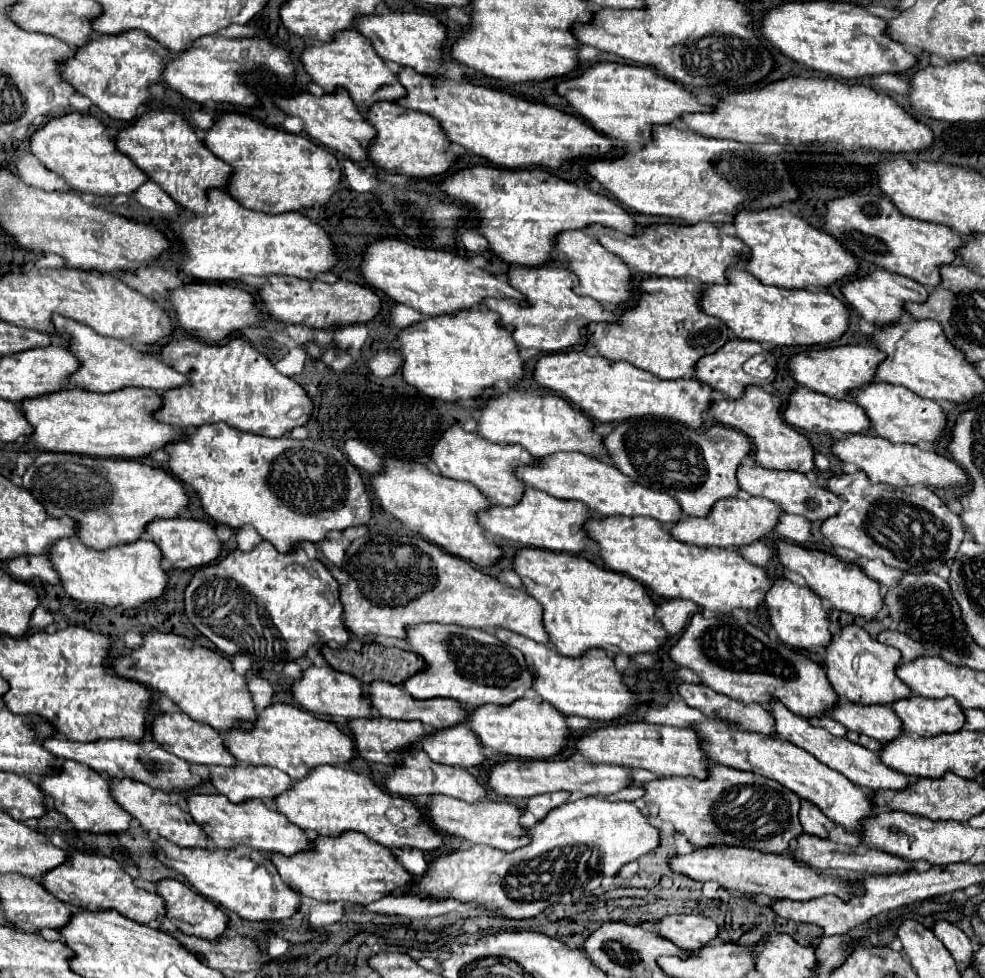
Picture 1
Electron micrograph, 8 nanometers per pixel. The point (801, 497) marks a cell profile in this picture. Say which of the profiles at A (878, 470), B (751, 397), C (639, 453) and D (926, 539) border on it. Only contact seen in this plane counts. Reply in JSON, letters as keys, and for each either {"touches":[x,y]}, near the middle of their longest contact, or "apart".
{"A":"apart","B":{"touches":[777,469]},"C":{"touches":[737,477]},"D":{"touches":[833,492]}}

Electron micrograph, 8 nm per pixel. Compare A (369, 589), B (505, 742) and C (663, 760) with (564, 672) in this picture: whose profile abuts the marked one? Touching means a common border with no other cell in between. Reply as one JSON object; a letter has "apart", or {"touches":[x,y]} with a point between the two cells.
{"A":{"touches":[522,636]},"B":{"touches":[551,704]},"C":{"touches":[614,722]}}

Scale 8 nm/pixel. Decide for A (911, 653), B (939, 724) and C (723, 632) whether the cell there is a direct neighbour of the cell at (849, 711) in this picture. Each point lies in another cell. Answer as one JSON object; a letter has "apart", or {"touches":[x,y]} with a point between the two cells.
{"A":"apart","B":{"touches":[898,718]},"C":{"touches":[833,708]}}

